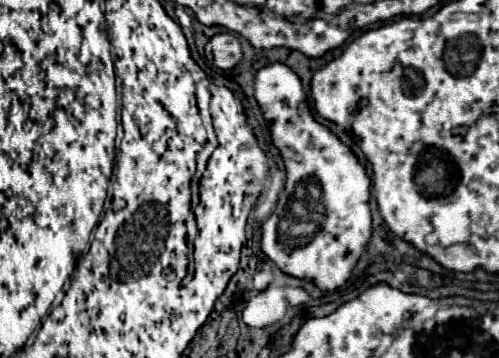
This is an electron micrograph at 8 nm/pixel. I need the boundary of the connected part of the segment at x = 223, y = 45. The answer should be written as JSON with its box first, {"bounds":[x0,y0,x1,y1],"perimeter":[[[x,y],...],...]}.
{"bounds":[205,32,243,70],"perimeter":[[[227,32],[217,34],[207,42],[205,54],[211,58],[213,66],[217,66],[221,70],[231,70],[243,56],[239,40]]]}

